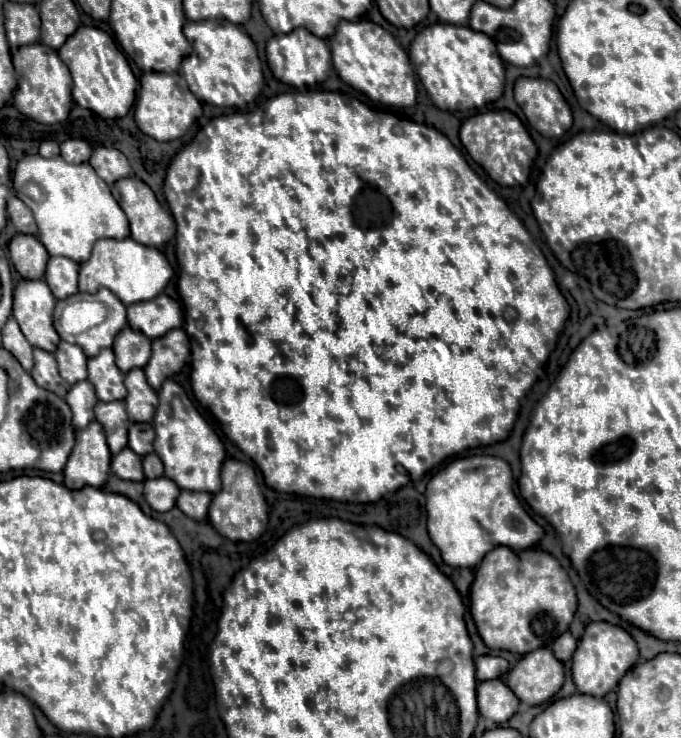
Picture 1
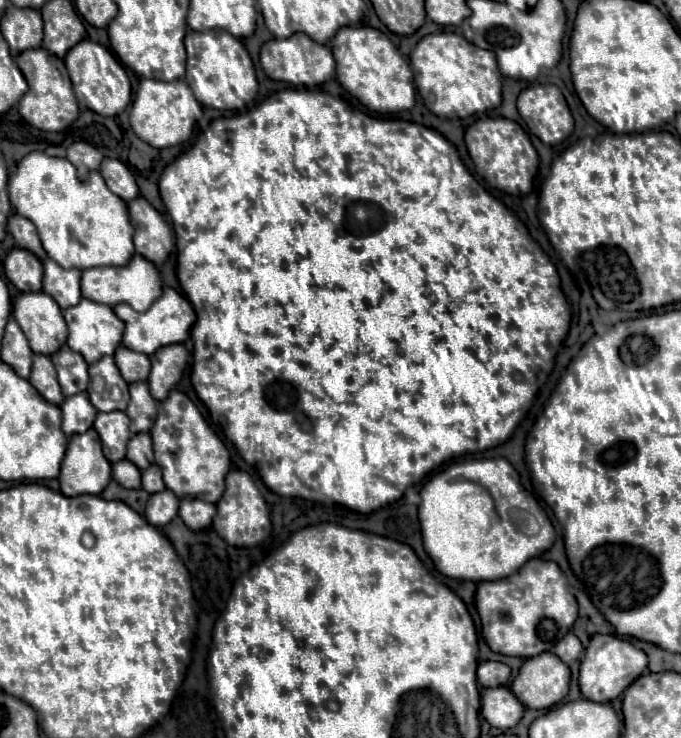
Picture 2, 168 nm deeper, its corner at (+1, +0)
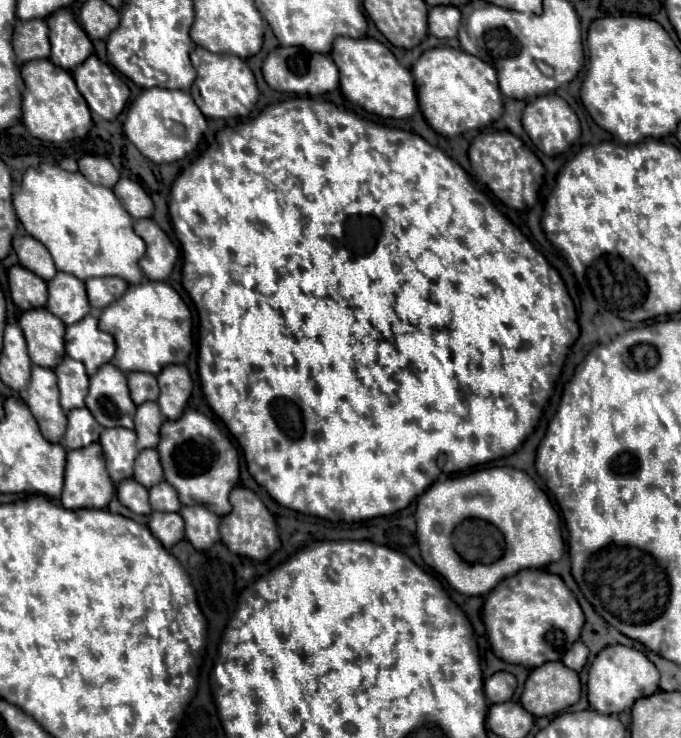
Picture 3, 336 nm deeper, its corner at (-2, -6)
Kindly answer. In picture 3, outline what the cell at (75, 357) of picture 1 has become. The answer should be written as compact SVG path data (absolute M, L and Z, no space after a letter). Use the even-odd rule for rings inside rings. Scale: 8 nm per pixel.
M66 356L54 368L54 372L58 376L62 408L66 412L72 410L72 408L82 408L84 406L84 398L88 394L88 374L84 370L84 364Z

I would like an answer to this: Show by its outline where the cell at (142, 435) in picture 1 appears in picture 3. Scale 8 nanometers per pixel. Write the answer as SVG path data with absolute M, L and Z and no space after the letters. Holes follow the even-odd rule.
M142 450L134 462L134 480L140 482L146 488L152 488L156 482L162 480L162 466L160 466L160 456L158 452L152 450Z

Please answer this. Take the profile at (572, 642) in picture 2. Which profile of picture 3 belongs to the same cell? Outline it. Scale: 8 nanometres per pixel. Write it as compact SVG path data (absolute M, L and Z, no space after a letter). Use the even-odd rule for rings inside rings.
M576 640L576 642L572 644L572 650L568 650L568 654L564 654L562 662L564 662L570 670L580 672L580 670L584 668L584 664L586 664L586 658L588 658L588 648L586 648L580 640Z

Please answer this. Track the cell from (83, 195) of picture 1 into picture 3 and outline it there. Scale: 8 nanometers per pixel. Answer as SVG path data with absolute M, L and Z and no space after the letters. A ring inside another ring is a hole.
M58 164L28 168L20 192L14 194L14 210L24 230L40 240L52 254L56 268L80 280L92 276L120 276L128 284L142 282L138 260L146 246L134 232L134 222L106 186L88 182L80 172L68 172Z

